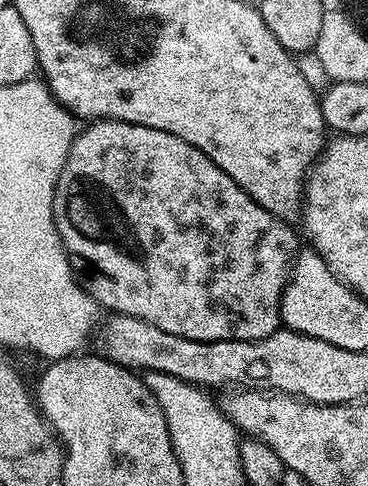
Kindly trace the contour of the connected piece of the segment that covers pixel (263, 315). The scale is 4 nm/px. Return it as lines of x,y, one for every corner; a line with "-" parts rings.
95,119
78,130
67,153
67,161
71,161
71,154
73,154
71,169
77,169
77,173
97,177
115,193
119,203
125,207
131,223
137,227
141,243
145,245
143,263
129,265
129,259
119,259
117,263
113,261
113,265
109,263
109,269
113,269
113,273
117,267
117,273
121,273
119,269
123,269
123,275
113,275
117,283
103,283
105,289
103,309
106,312
139,317
139,321
151,321
151,325
156,325
158,329
163,329
167,333
175,333
175,337
187,337
191,341
204,343
228,339
255,341
279,330
282,326
281,294
285,292
285,284
289,282
289,273
295,262
295,252
298,250
297,239
289,228
292,226
286,220
275,217
270,211
263,209
263,205
259,205
246,191
239,189
239,185
235,185
235,181
231,181
231,177
227,177
227,173
223,173
223,169
219,169
219,165
215,165
215,161
211,161
207,153
195,149
195,145
187,145
187,141
183,141
183,137
175,137
175,133
163,133
163,129
151,129
147,125
135,125
118,119

